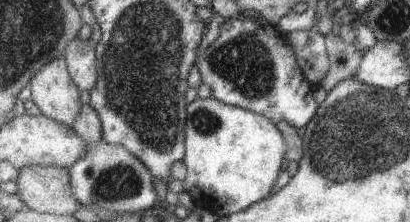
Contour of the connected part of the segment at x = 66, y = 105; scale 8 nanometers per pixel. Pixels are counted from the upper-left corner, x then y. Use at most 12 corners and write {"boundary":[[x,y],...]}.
{"boundary":[[53,58],[31,78],[43,115],[73,127],[80,89],[67,59]]}

